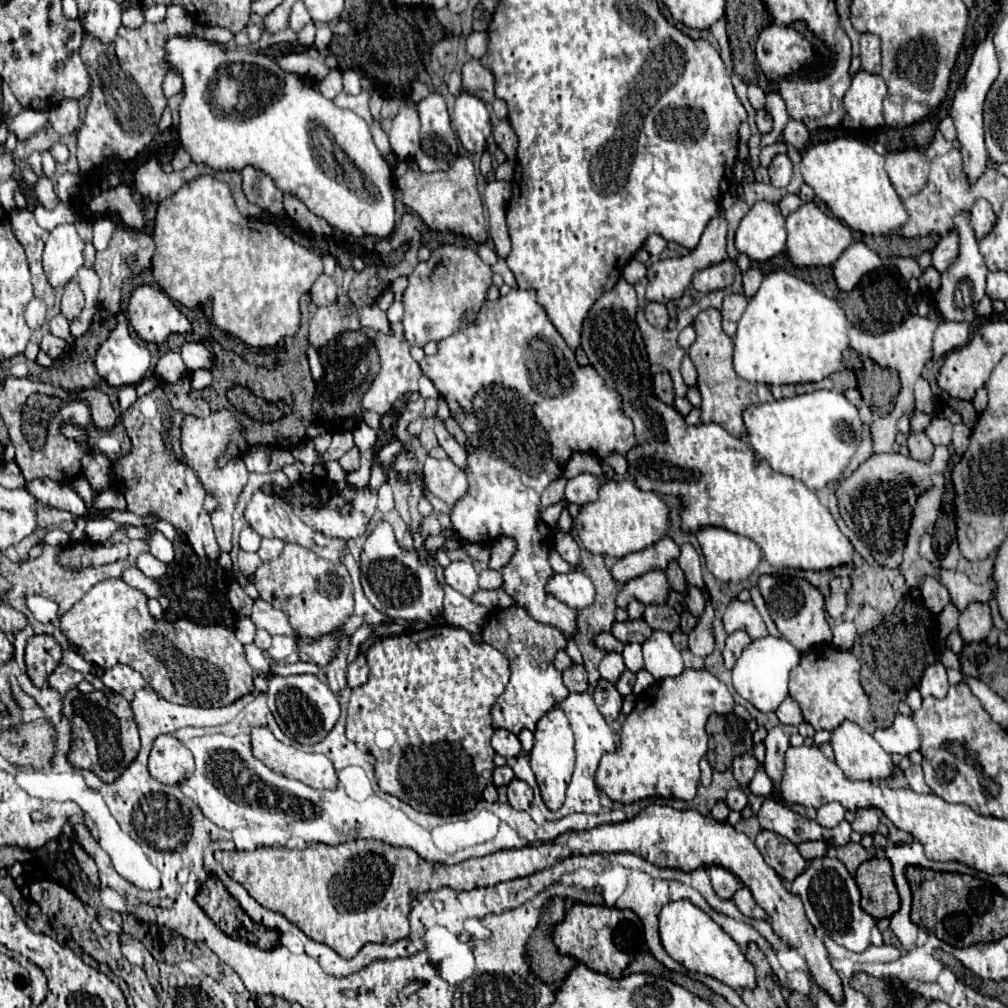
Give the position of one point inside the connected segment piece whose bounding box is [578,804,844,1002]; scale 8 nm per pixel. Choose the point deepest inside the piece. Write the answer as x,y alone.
670,838

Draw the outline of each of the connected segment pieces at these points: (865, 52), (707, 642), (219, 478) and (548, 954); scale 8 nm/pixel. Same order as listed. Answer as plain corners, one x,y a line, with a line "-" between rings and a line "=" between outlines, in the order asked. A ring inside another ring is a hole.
874,34
860,36
860,60
862,70
870,74
880,74
880,38
=
704,624
696,626
692,632
690,632
690,650
692,654
696,656
708,656
714,648
714,636
712,636
712,630
=
230,410
212,412
208,418
187,415
181,427
181,448
184,462
194,470
194,474
202,482
204,490
218,500
218,508
210,514
210,518
212,518
212,526
214,526
214,534
216,534
220,552
232,550
232,512
234,512
234,506
238,502
242,488
248,482
248,470
246,470
246,464
242,462
242,458
231,459
226,462
224,467
218,468
218,458
224,456
234,430
242,430
242,422
236,420
234,412
230,412
=
542,918
536,930
532,932
526,950
530,954
532,972
552,990
558,990
568,972
578,964
578,960
572,956
564,956
556,950
552,942
552,930
554,926
550,924
550,920

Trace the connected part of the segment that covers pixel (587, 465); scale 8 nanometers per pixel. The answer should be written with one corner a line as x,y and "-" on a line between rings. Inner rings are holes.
575,452
564,469
566,479
574,478
583,472
594,475
602,474
600,460
596,456
592,456
590,452

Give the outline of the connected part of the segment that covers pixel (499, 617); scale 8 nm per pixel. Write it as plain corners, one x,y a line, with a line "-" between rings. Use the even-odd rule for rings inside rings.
504,608
488,614
486,626
482,628
482,640
498,646
508,656
512,668
506,692
492,706
492,726
506,728
514,734
520,734
522,728
534,730
536,722
570,694
562,684
562,674
554,668
554,656
558,650
566,648
566,636
558,628
530,618
524,608

